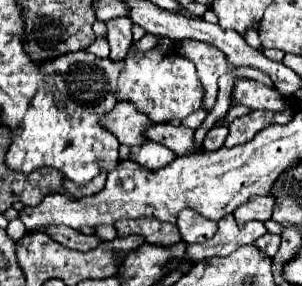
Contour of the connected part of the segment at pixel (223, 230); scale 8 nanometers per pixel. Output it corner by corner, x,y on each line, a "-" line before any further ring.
224,216
224,220
218,222
218,232
206,240
206,242
196,242
196,244
188,244
186,246
186,254
184,258
176,258
176,260
170,260
164,270
176,270
180,268
184,262
198,262
202,258
208,258
208,256
228,256
232,254
236,248
244,246
244,244
252,244
254,240
258,240
260,236
264,236
268,230
264,226
264,222
258,222
258,220
252,220
252,222
246,222
244,226
238,228
234,216

